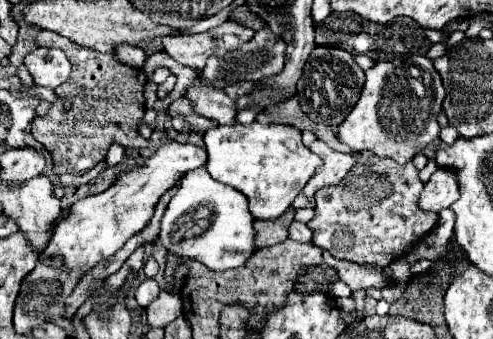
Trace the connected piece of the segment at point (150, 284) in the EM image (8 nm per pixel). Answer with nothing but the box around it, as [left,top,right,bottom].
[136,278,158,308]

